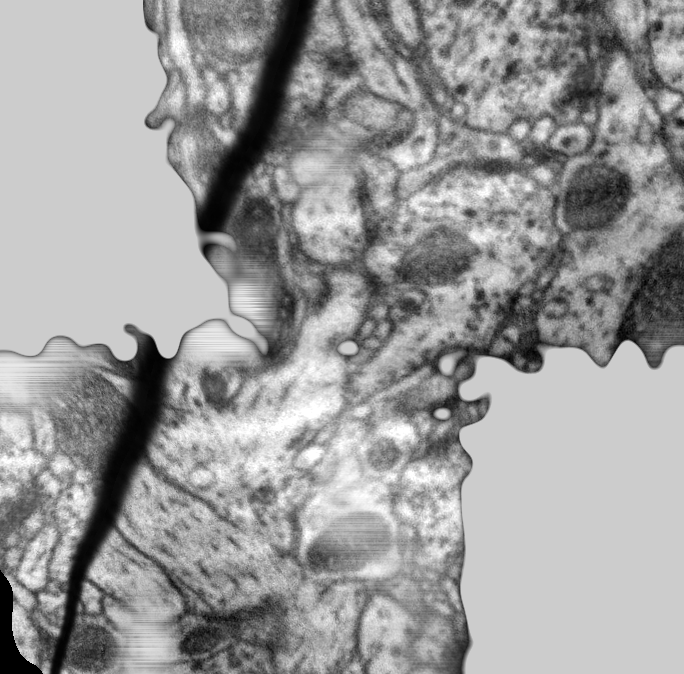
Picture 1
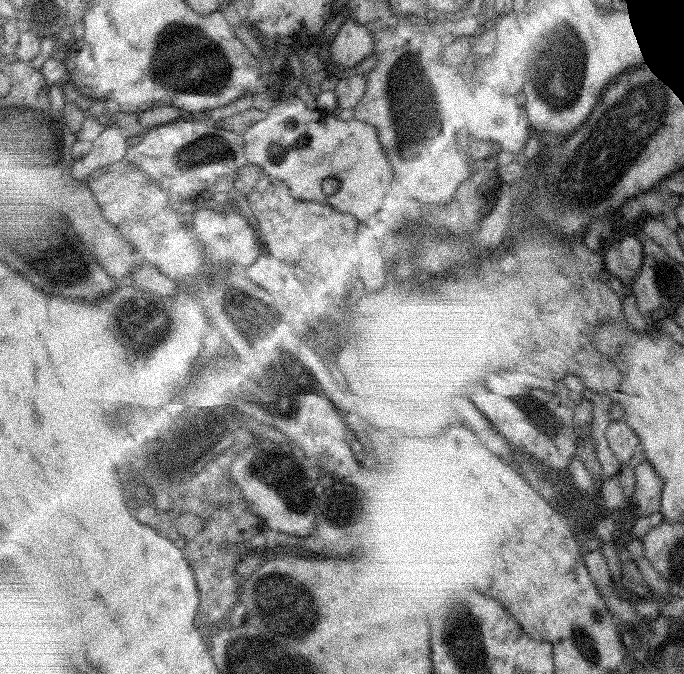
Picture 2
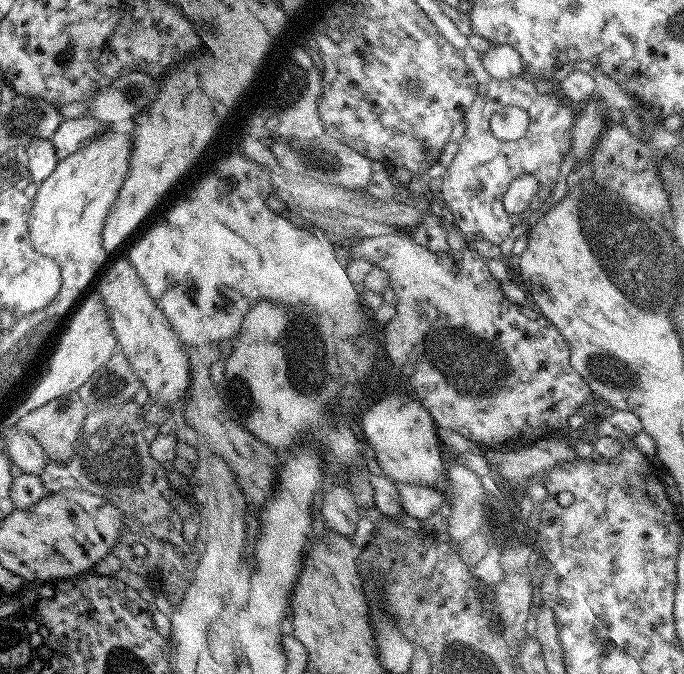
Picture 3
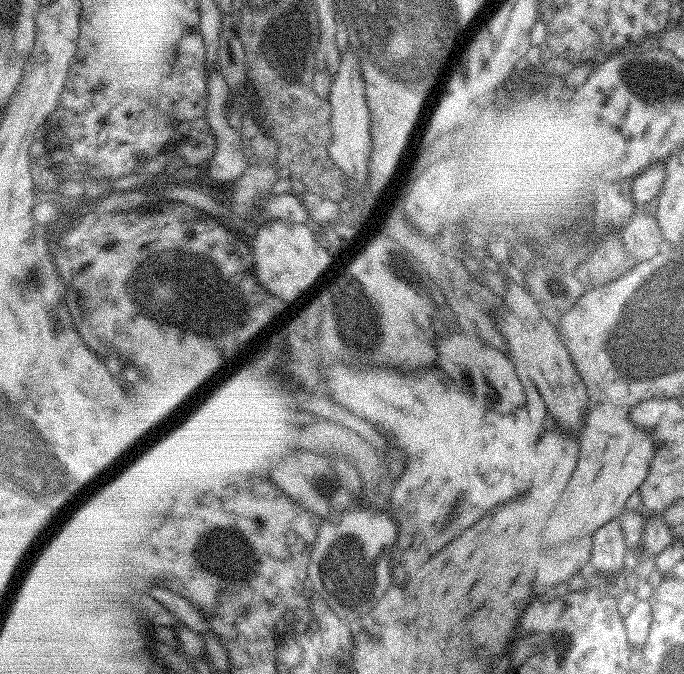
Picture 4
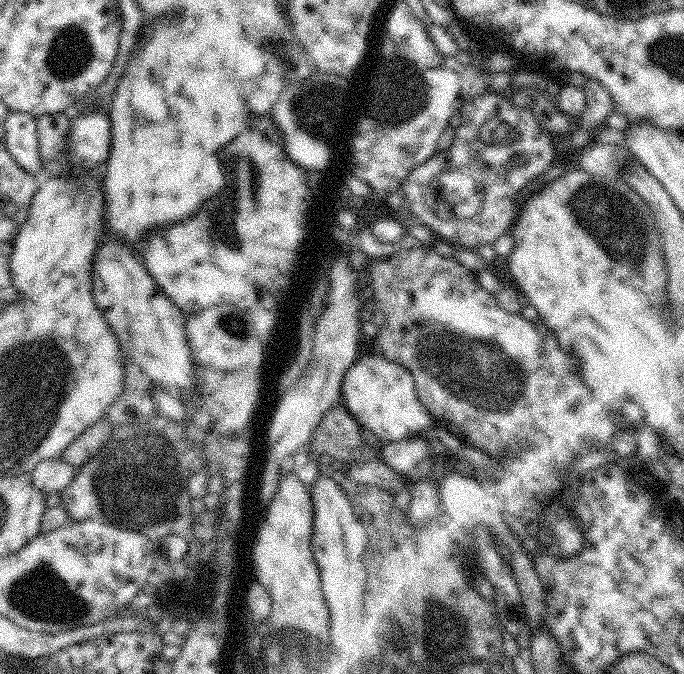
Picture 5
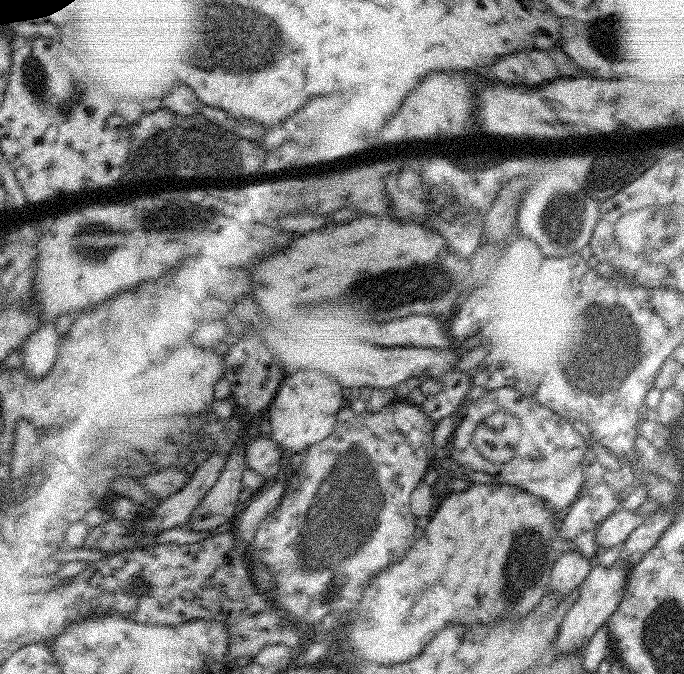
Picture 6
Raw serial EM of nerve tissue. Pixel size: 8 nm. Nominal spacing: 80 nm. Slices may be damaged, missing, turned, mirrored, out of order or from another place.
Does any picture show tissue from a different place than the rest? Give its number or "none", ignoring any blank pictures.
2

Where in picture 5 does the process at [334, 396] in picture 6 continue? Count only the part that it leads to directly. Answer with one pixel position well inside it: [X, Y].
[382, 396]

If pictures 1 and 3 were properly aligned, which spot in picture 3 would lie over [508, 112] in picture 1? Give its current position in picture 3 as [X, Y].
[579, 470]

